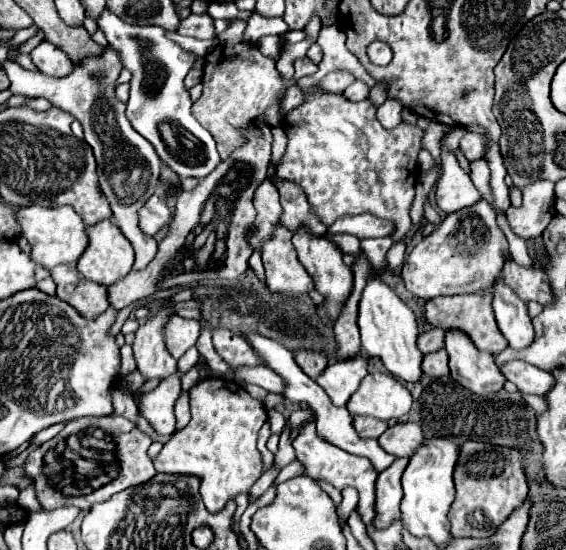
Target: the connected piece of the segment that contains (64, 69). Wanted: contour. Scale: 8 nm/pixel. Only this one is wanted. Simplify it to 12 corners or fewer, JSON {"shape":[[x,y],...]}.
{"shape":[[43,40],[33,64],[45,76],[69,76],[73,62],[55,44]]}

